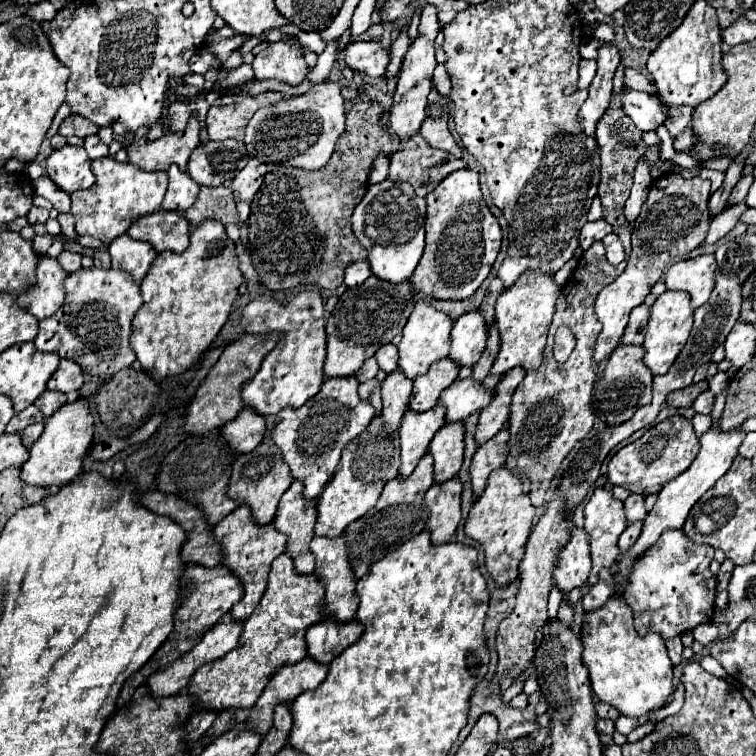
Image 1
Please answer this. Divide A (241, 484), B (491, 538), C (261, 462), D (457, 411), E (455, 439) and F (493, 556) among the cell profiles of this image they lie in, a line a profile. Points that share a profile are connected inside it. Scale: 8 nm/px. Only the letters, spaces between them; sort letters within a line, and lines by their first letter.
A C
B F
D
E

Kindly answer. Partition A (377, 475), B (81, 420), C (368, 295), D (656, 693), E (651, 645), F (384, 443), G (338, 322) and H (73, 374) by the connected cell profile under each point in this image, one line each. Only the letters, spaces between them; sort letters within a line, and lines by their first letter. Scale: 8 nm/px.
A F
B
C G
D E
H

